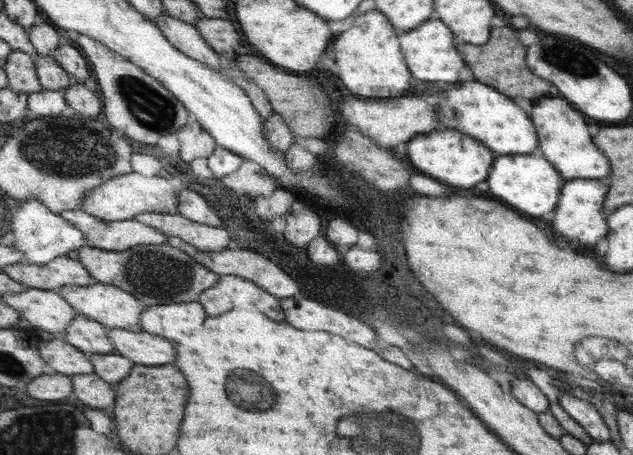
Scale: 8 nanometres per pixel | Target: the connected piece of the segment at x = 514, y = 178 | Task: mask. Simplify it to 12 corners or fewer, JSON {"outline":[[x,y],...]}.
{"outline":[[496,155],[486,182],[522,214],[556,210],[566,180],[544,156]]}

